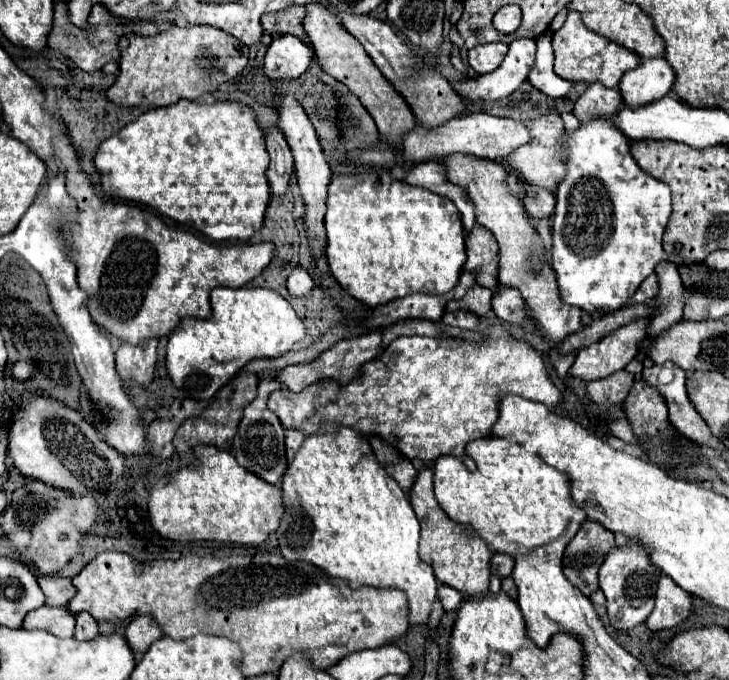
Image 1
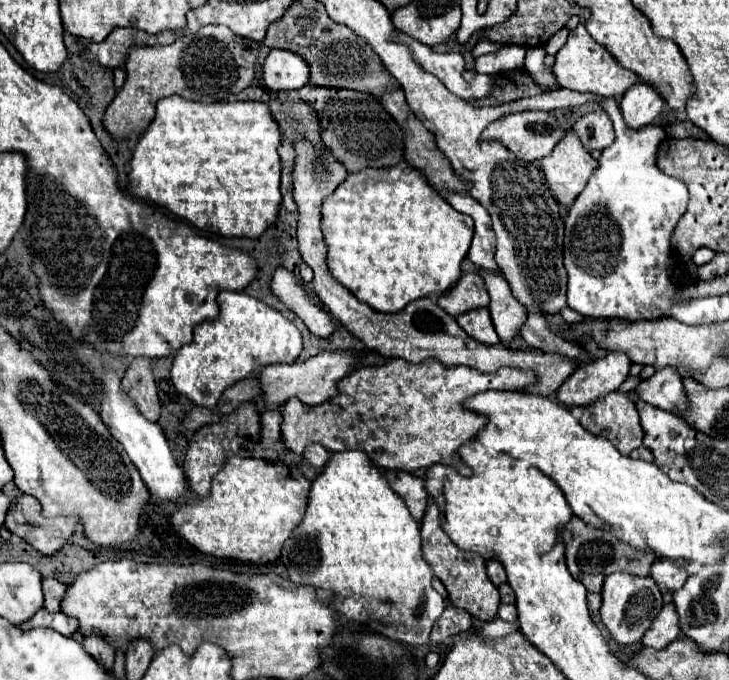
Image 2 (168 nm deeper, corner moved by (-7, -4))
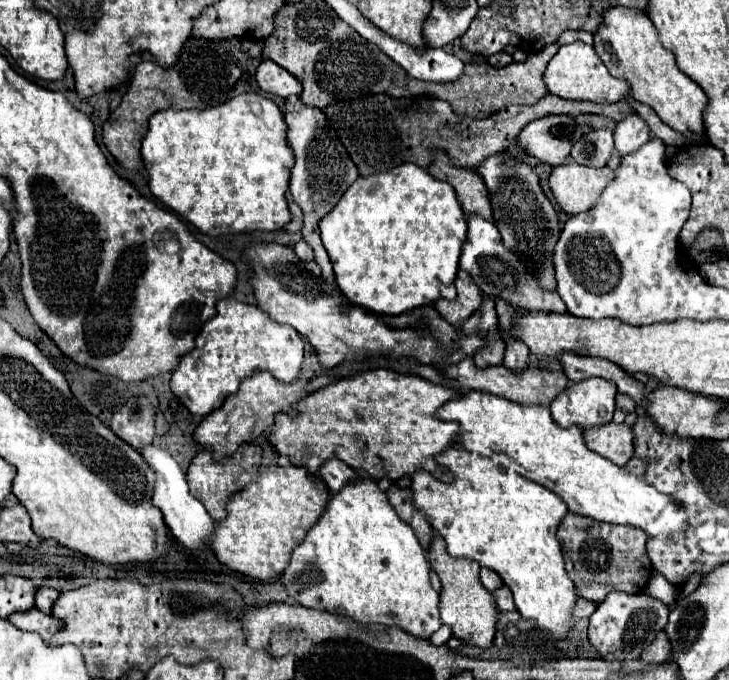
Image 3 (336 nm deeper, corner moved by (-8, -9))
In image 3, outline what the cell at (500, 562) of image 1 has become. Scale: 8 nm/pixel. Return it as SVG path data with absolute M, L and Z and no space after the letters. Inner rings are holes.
M481 568L481 582L483 582L483 586L485 586L487 590L491 590L491 592L503 586L503 580L499 578L499 574L493 572L493 570L489 570L489 568Z

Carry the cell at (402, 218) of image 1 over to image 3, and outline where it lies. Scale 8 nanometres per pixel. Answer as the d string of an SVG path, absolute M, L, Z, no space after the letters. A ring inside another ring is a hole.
M401 164L389 172L357 178L341 196L337 206L319 222L323 246L335 270L341 294L357 306L381 316L399 316L439 298L453 300L453 280L459 270L461 248L467 240L467 220L453 188L433 178L417 164Z

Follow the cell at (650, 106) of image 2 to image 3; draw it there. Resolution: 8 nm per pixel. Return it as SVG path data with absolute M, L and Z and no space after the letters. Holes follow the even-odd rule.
M631 112L631 114L627 114L625 120L617 122L617 128L615 128L615 150L621 156L629 154L629 152L635 152L649 138L651 138L651 132L649 132L647 122L637 112Z

